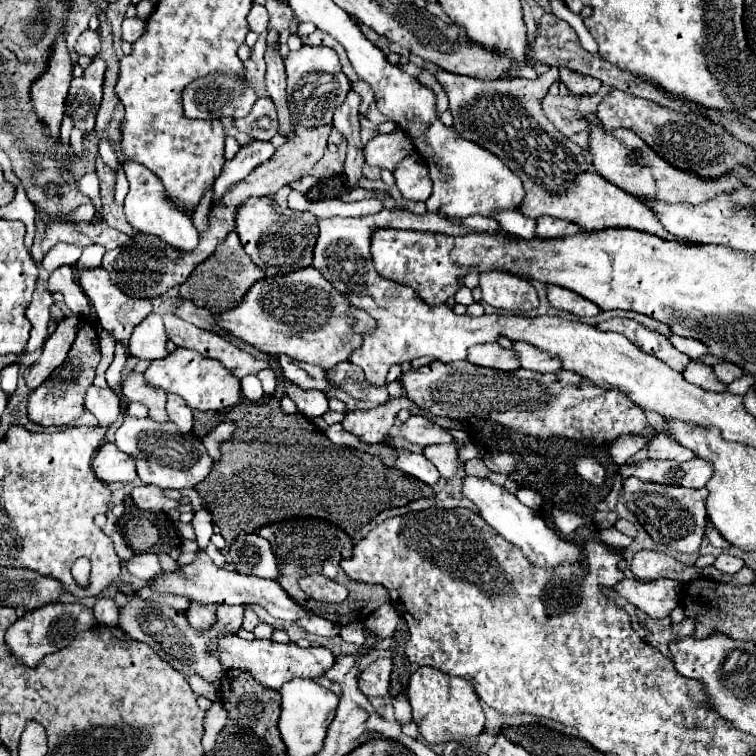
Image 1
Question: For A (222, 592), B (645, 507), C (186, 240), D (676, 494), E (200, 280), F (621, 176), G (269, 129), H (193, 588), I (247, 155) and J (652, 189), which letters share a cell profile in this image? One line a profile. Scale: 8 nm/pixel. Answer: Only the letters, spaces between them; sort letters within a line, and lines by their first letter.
A H
B D
C
E
F J
G
I

